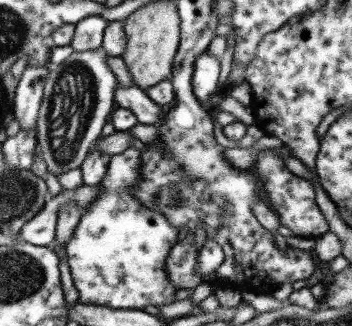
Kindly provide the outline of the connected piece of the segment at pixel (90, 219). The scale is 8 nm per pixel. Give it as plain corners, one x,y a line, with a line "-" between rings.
130,146
124,152
114,154
111,156
106,174
101,180
101,191
98,198
87,208
86,212
79,220
78,226
76,226
74,234
67,242
65,249
68,255
68,264
74,280
74,287
79,294
78,303
80,306
86,304
86,306
106,306
106,308
114,308
114,310
144,310
147,306
159,307
162,305
168,305
176,302
176,287
174,287
166,273
166,258
171,248
180,241
178,229
173,227
173,224
169,223
169,220
161,213
156,211
150,211
133,195
133,188
139,183
141,179
141,152

